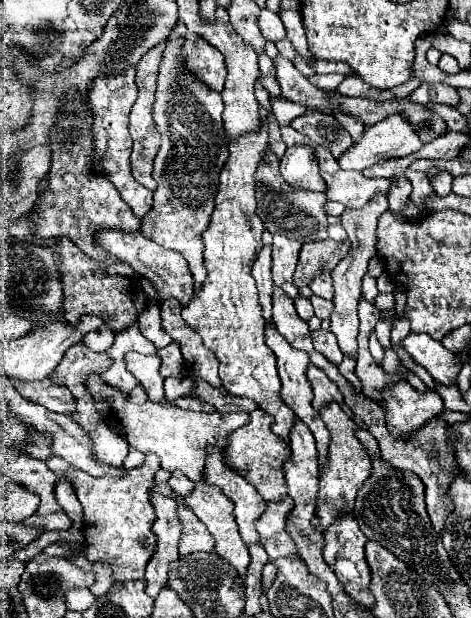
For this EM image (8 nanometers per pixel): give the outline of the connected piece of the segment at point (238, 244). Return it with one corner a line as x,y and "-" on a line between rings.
260,106
262,124
258,132
250,132
232,140
228,144
230,156
220,172
220,186
214,200
214,212
210,216
210,226
202,234
204,240
204,266
208,278
202,284
202,292
182,308
182,318
190,324
204,340
204,344
220,360
220,378
222,386
234,396
246,396
258,402
258,406
274,416
272,432
280,438
288,438
294,424
294,412
280,398
280,378
276,372
276,356
266,346
262,318
262,308
258,304
256,282
252,278
250,266
262,250
262,232
264,224
256,216
256,198
254,198
254,172
262,160
264,150
268,148
266,132
266,108

